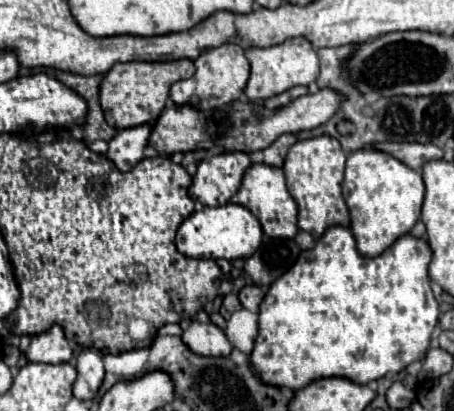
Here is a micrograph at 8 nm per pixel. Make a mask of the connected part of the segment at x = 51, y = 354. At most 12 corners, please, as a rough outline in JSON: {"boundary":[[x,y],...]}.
{"boundary":[[62,328],[32,336],[30,362],[58,364],[72,358]]}

